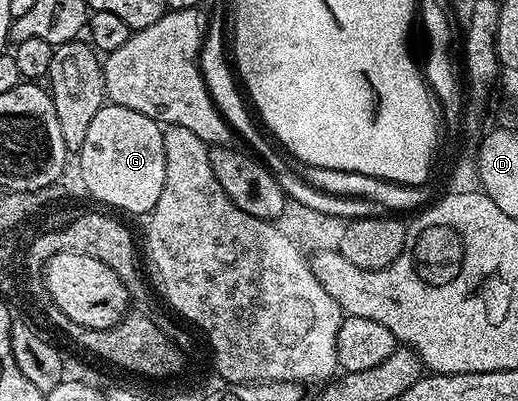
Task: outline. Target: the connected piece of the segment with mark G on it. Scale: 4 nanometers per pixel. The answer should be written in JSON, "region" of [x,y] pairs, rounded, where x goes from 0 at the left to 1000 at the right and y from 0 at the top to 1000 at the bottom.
{"region":[[[216,257],[197,262],[176,302],[168,342],[153,379],[156,397],[156,451],[164,471],[187,501],[197,501],[212,524],[236,521],[241,531],[272,531],[286,536],[307,506],[307,486],[319,464],[319,389],[315,387],[315,337],[319,322],[299,297],[276,287],[268,277],[253,277],[253,267],[230,267]]]}

